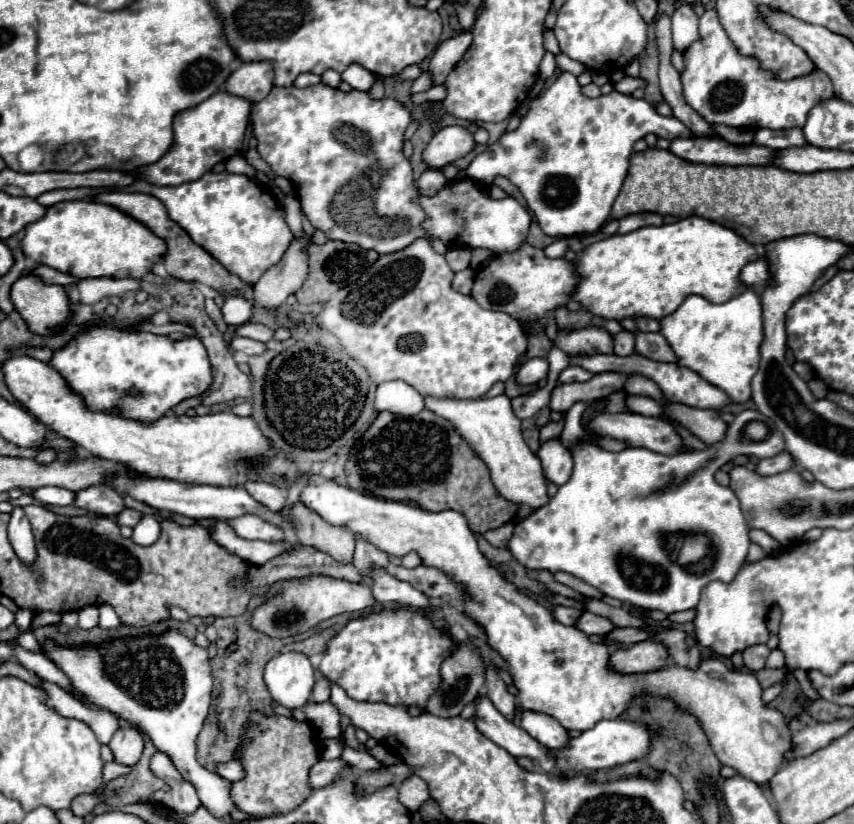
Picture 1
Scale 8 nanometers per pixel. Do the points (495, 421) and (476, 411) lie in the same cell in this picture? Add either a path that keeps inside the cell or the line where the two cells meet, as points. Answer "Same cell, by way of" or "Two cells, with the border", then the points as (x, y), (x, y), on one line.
Same cell, by way of (484, 417)

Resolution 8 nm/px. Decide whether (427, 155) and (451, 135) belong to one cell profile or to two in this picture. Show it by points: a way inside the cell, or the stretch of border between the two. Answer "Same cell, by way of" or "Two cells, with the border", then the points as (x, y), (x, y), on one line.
Same cell, by way of (436, 154)

